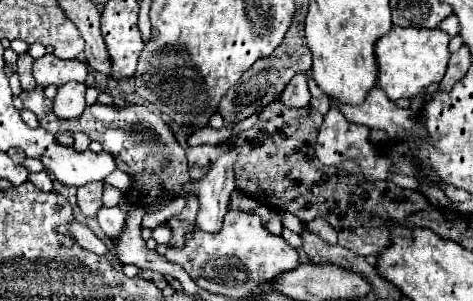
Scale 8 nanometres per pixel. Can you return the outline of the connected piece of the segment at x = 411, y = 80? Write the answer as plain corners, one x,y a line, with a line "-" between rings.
394,26
388,34
378,38
374,46
378,62
378,86
386,92
390,100
398,100
398,98
412,98
414,94
422,92
428,84
440,82
450,58
448,42
450,36
438,28
426,30
426,28

